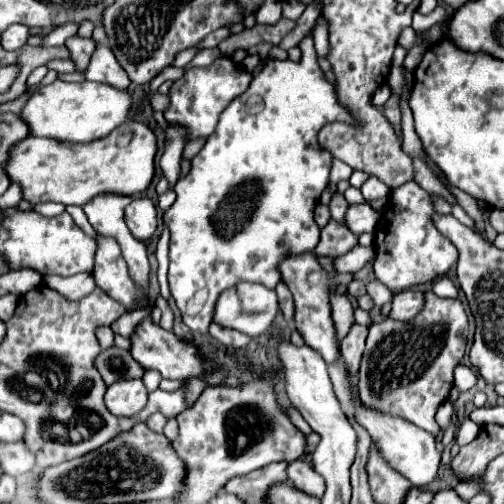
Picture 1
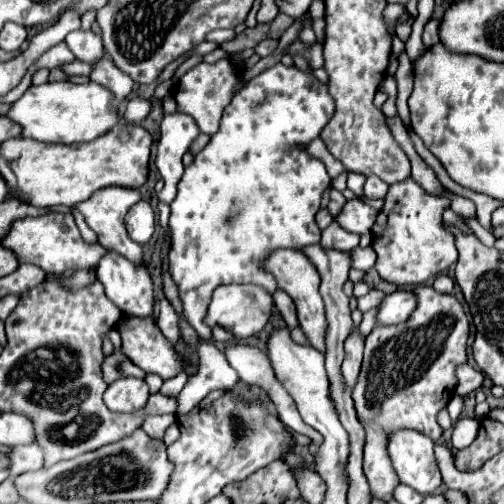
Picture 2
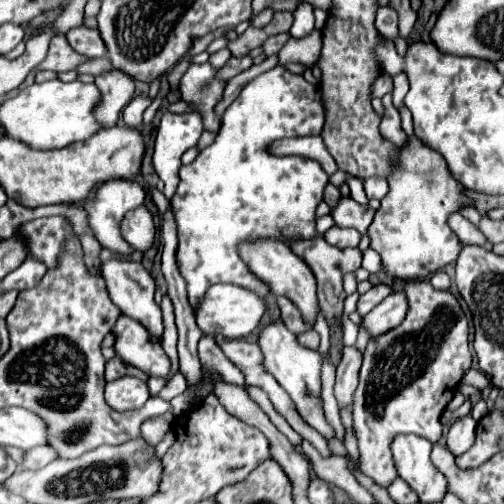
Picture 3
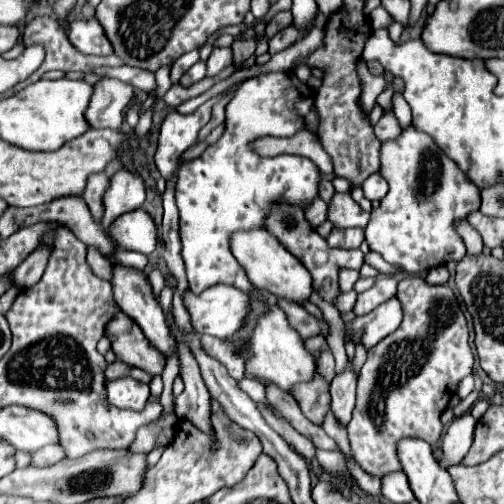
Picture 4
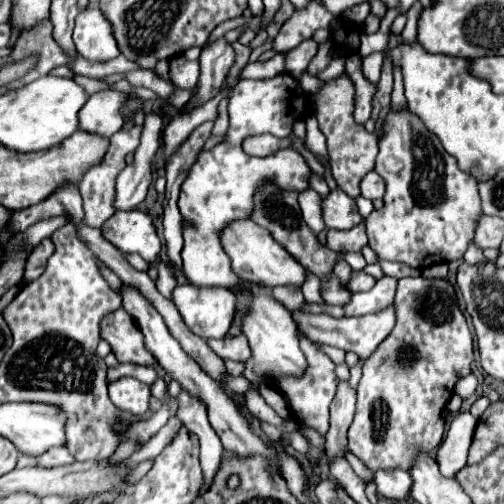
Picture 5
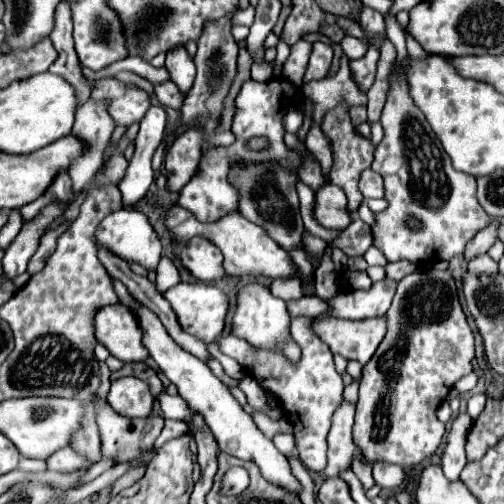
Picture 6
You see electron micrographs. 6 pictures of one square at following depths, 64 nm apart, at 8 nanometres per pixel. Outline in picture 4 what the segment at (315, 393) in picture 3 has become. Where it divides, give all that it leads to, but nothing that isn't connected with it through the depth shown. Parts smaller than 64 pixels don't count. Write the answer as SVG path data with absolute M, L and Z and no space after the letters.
M278 306L270 308L270 312L258 320L256 330L250 338L250 344L252 344L252 360L246 364L246 378L252 378L252 376L268 378L276 382L276 386L282 388L286 394L292 394L292 388L298 382L314 380L316 358L304 348L300 334L290 328L284 312Z

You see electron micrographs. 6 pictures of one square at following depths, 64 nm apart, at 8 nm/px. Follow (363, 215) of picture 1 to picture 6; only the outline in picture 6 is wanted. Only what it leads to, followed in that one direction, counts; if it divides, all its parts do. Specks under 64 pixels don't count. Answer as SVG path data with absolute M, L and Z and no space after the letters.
M324 184L316 192L316 208L314 216L324 228L344 230L352 222L352 214L348 212L348 198L344 192L334 184Z

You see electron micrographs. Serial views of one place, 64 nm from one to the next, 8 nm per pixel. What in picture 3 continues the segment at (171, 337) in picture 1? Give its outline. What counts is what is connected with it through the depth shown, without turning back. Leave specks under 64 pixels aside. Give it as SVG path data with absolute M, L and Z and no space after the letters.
M120 316L112 334L116 336L114 350L124 362L140 368L148 376L166 378L170 374L170 358L164 352L162 342L156 340L144 324L130 316Z

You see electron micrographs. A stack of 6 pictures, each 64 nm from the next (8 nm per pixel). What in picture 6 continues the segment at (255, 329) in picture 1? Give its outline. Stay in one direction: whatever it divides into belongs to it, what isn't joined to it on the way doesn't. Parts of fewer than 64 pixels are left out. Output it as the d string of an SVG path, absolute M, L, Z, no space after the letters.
M180 282L176 286L172 286L168 292L164 292L164 298L172 304L176 316L178 316L178 322L182 324L182 328L196 336L198 340L210 344L214 340L220 338L222 330L224 330L224 322L226 322L226 312L228 312L228 296L216 288L216 286L210 286L210 284L186 284L186 282Z

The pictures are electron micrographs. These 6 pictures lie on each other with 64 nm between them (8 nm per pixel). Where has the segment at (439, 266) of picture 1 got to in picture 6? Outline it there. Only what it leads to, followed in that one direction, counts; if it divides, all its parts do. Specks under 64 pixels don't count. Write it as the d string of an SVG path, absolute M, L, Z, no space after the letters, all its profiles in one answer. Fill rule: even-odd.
M404 70L400 74L400 80L396 80L394 74L390 76L390 80L392 80L392 88L388 92L388 100L380 118L384 126L384 138L376 146L374 164L372 164L372 170L384 178L384 188L386 188L384 198L388 200L388 208L384 212L374 214L374 224L372 224L374 246L386 256L388 262L408 260L412 264L424 266L424 264L434 264L438 260L452 260L454 256L464 254L466 244L476 236L476 232L488 226L490 216L480 208L476 200L476 178L464 172L458 172L452 166L450 156L444 152L440 140L428 126L424 114L414 106L408 94ZM410 220L418 220L420 228L412 230L408 224Z

